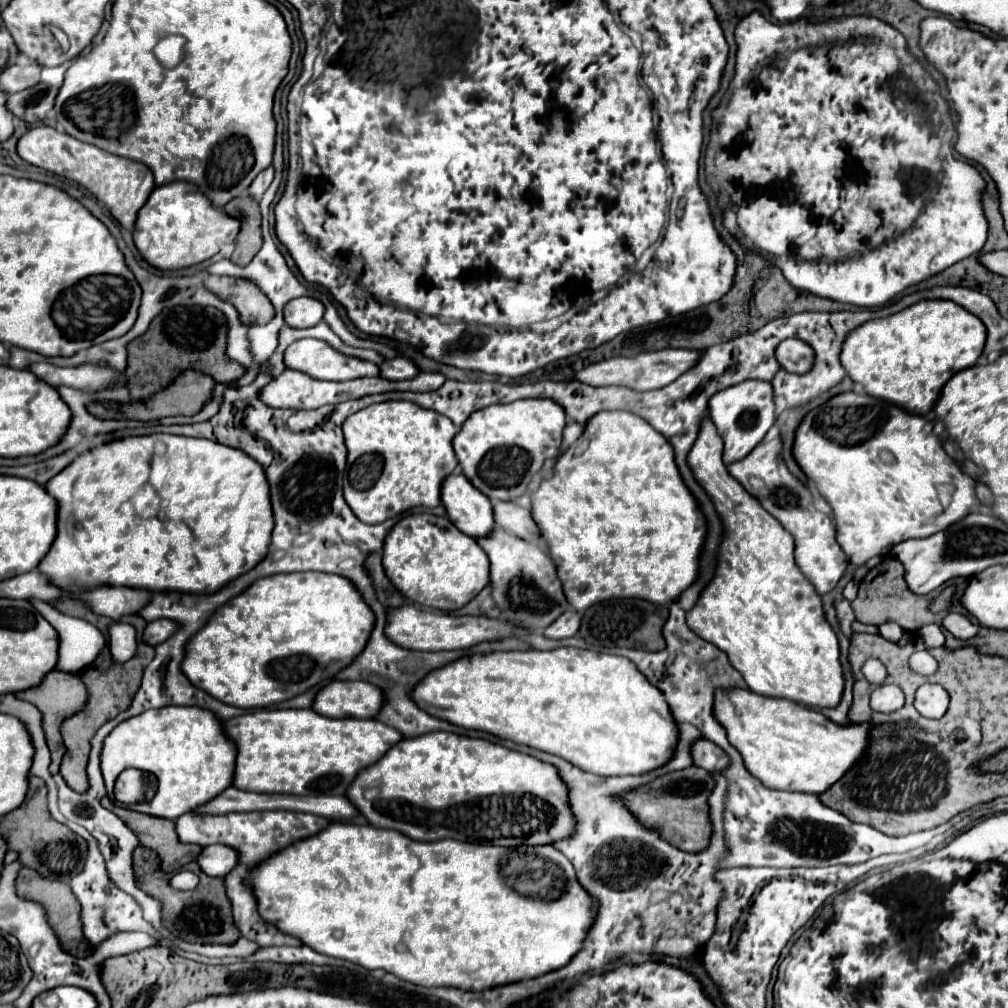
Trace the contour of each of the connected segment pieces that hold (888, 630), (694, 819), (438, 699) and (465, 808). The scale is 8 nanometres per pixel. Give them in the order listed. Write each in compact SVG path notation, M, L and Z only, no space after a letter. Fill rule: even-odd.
M885 622L885 624L879 626L879 634L886 640L896 643L902 638L903 634L905 634L905 630L903 630L899 624L895 624L895 622Z
M689 766L677 772L667 772L649 784L623 792L621 804L645 826L655 830L663 840L683 852L701 852L709 844L711 824L707 814L707 796L713 790L713 780L707 770Z
M555 648L461 656L419 680L411 690L411 700L439 720L555 754L599 776L643 774L659 768L677 744L677 726L661 690L651 686L631 660L595 650Z
M431 732L417 738L403 738L379 764L359 772L359 780L347 788L345 796L359 808L369 824L377 828L399 830L411 840L437 842L453 838L487 846L521 846L553 844L573 834L573 814L567 800L567 786L555 766L545 764L529 754L507 750L481 738L459 736L451 732Z

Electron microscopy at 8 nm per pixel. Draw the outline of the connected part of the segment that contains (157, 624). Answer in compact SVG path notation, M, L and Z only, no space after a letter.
M153 620L143 630L143 642L157 646L157 644L165 642L175 632L175 628L177 628L177 624L171 620Z

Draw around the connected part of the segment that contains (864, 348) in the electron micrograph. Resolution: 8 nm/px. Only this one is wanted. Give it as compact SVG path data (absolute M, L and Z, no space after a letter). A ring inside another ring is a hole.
M921 300L897 314L869 320L867 324L861 324L853 332L849 332L847 340L843 342L839 360L847 370L849 378L859 384L865 394L891 402L905 412L925 416L933 410L933 404L939 398L945 382L959 370L971 368L977 362L983 352L985 338L987 332L983 328L983 322L977 316L971 316L971 312L967 312L963 306L951 300Z

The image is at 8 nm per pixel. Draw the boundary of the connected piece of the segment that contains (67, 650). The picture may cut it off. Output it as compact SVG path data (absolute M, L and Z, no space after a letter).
M31 599L30 602L59 632L59 660L55 666L57 670L79 672L87 664L91 664L103 650L105 636L93 624L73 616L65 616L53 606L43 604L41 600Z

